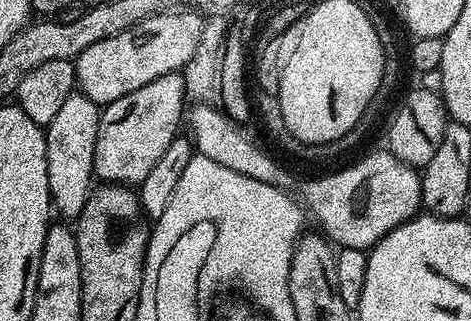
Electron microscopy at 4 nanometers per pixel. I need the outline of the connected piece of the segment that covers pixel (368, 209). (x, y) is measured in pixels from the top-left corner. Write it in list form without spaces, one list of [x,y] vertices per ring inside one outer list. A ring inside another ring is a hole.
[[[389,151],[370,153],[367,157],[360,158],[355,165],[348,166],[347,169],[338,169],[327,177],[318,177],[315,181],[304,182],[302,197],[305,208],[309,212],[311,209],[315,219],[322,224],[321,232],[335,246],[369,251],[377,241],[384,239],[384,235],[388,235],[388,231],[403,225],[422,209],[422,178],[415,166],[405,165],[403,161],[396,159],[394,153]]]

